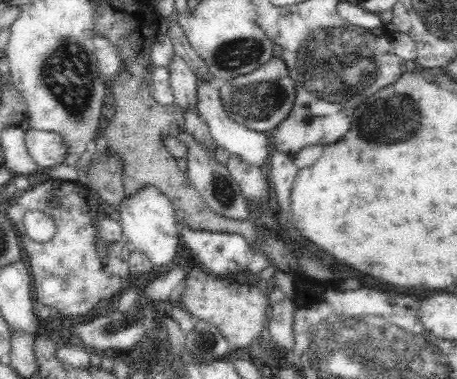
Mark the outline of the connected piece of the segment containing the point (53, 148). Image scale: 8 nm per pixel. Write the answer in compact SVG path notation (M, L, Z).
M29 128L26 131L26 148L41 172L54 168L66 159L66 142L60 134L51 131Z

